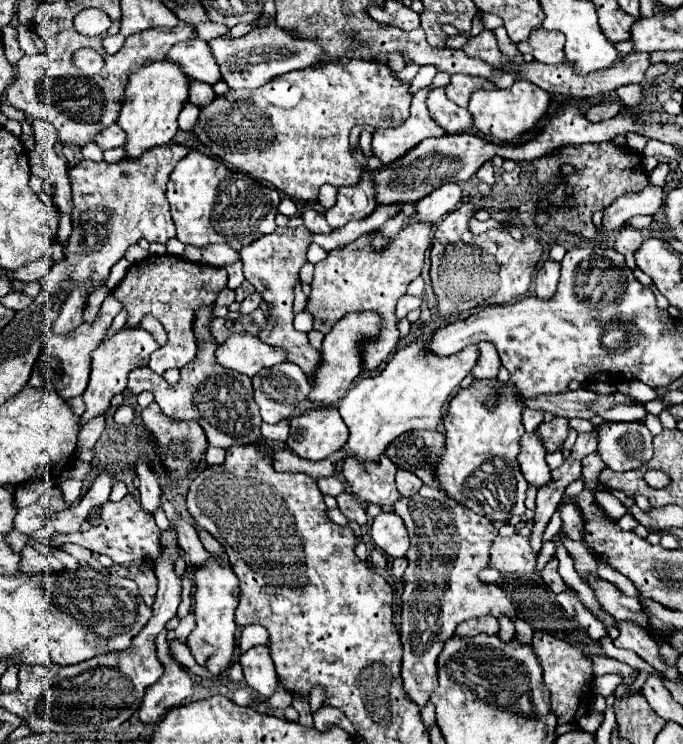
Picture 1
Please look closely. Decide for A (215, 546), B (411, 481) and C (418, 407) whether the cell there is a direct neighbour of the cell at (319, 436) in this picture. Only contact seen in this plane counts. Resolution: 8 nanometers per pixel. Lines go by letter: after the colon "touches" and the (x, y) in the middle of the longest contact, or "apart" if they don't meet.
A: apart
B: apart
C: touches (345, 424)

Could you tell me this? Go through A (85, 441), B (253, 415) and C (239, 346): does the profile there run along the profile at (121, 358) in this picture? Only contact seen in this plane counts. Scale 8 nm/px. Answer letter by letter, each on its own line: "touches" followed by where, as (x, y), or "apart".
A: touches (92, 418)
B: touches (131, 371)
C: apart

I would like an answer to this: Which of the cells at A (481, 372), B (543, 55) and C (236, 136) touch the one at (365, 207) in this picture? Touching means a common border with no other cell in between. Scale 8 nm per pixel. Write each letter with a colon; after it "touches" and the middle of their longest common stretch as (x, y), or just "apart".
A: apart
B: apart
C: touches (349, 185)

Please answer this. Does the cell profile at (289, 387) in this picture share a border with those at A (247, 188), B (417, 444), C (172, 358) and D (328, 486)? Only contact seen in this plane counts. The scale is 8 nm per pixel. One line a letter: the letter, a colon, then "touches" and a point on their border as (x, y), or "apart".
A: apart
B: apart
C: apart
D: apart

